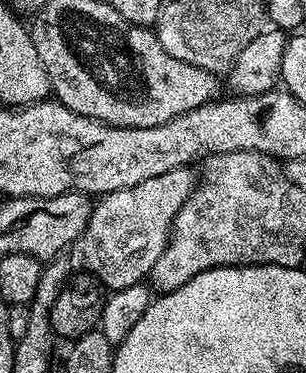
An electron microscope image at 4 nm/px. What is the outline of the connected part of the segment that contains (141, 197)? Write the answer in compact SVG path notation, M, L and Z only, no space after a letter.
M178 166L132 188L103 194L93 203L86 231L80 239L82 262L107 291L142 282L149 275L166 247L174 218L195 188L196 174L192 171Z

